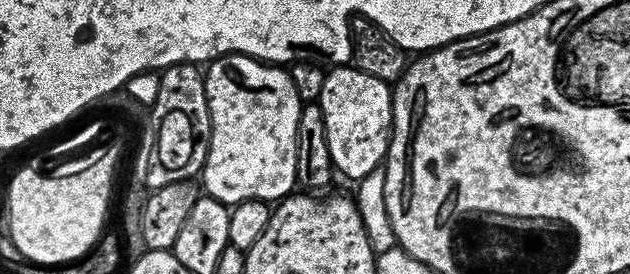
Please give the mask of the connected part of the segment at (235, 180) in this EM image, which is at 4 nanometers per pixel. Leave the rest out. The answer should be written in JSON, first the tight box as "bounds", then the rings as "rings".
{"bounds":[200,53,304,207],"rings":[[[243,53],[215,57],[205,69],[206,112],[210,114],[210,150],[206,152],[206,164],[200,174],[205,196],[221,201],[227,207],[242,201],[277,203],[283,197],[291,196],[298,181],[298,124],[304,102],[296,95],[289,72],[277,64],[259,61],[257,57]]]}

